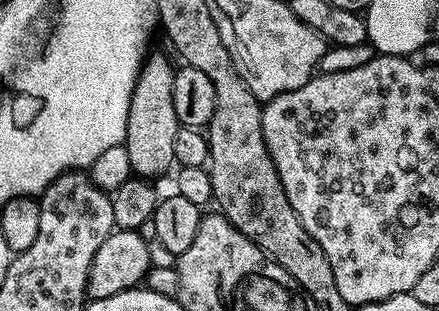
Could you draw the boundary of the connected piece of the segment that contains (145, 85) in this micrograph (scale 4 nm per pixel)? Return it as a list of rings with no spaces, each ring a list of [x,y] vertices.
[[[149,55],[140,66],[140,76],[130,98],[126,122],[124,148],[130,154],[130,166],[140,178],[153,178],[163,172],[171,173],[176,164],[174,142],[182,127],[178,114],[174,114],[174,78],[176,68],[164,56]]]

